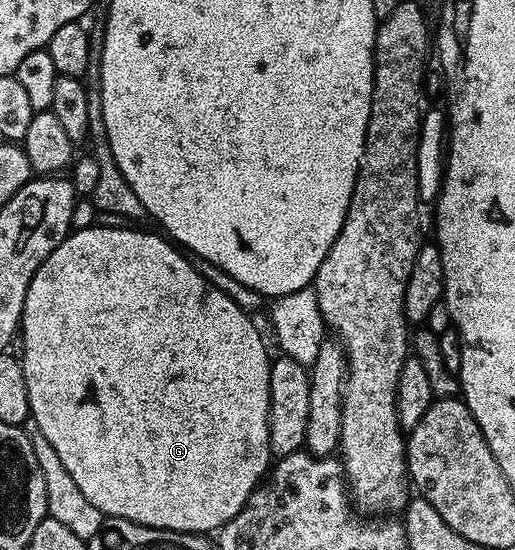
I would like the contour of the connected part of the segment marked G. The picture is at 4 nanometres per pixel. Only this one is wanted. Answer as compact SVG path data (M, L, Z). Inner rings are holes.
M95 225L92 229L78 229L68 233L67 238L43 260L41 267L37 267L37 271L29 283L29 291L25 295L21 322L21 341L23 337L21 364L25 375L25 387L29 395L30 420L35 421L37 427L41 427L41 435L45 435L45 439L49 439L53 451L57 451L57 459L61 459L61 463L65 463L65 471L69 471L69 475L73 475L73 483L77 483L77 487L81 487L85 499L89 499L89 503L93 503L93 507L97 507L106 516L129 519L138 525L154 529L168 529L174 533L214 534L222 529L225 523L229 523L229 519L233 519L233 515L237 515L237 511L241 511L241 507L247 505L249 495L267 476L273 464L273 454L269 447L269 371L272 358L267 357L267 345L263 342L258 327L251 322L254 321L252 314L233 299L229 299L229 295L225 295L225 291L213 287L213 283L206 281L200 275L196 262L186 252L176 248L166 236L160 235L158 232L155 232L156 234L146 233L143 229L114 229L111 225Z

